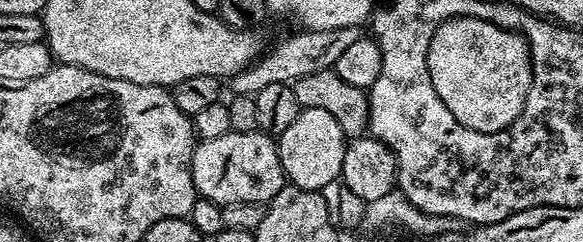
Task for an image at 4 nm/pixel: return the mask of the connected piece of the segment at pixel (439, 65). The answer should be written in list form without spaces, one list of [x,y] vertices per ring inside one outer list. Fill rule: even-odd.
[[[454,18],[439,25],[428,49],[428,71],[437,96],[456,121],[474,132],[500,132],[523,111],[531,89],[530,44],[521,34],[482,18]]]

